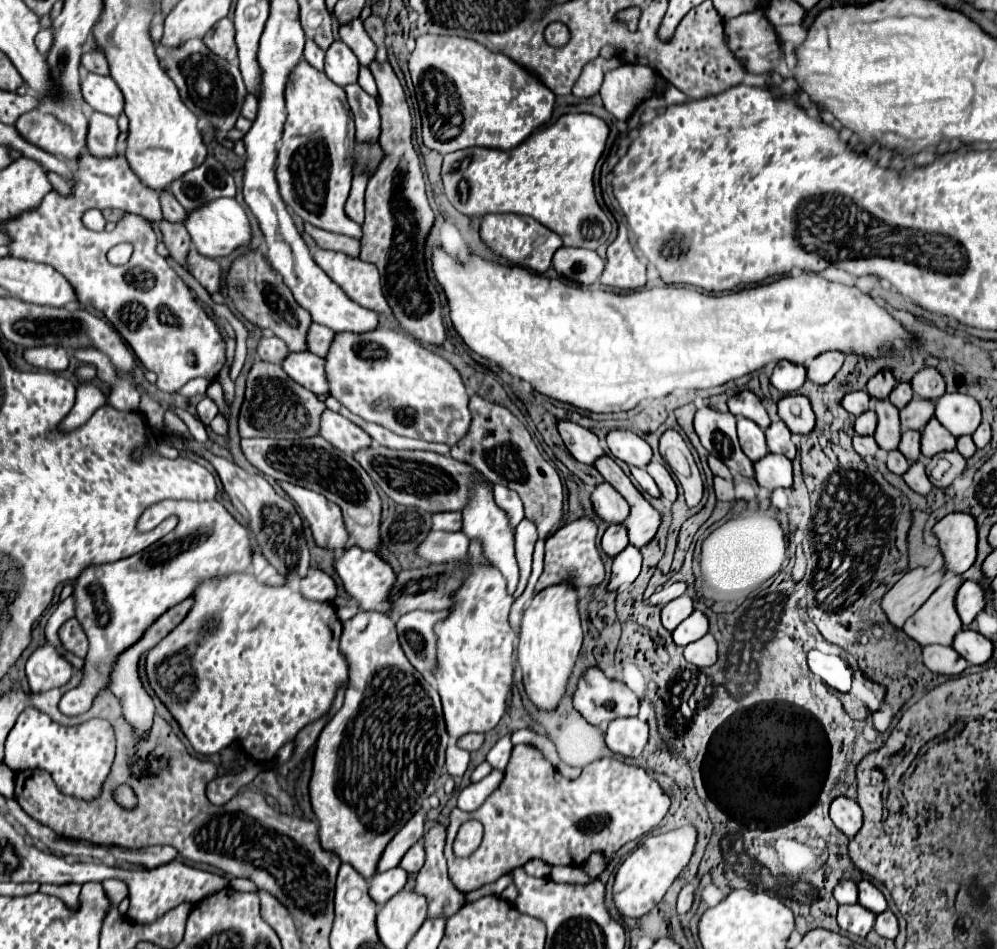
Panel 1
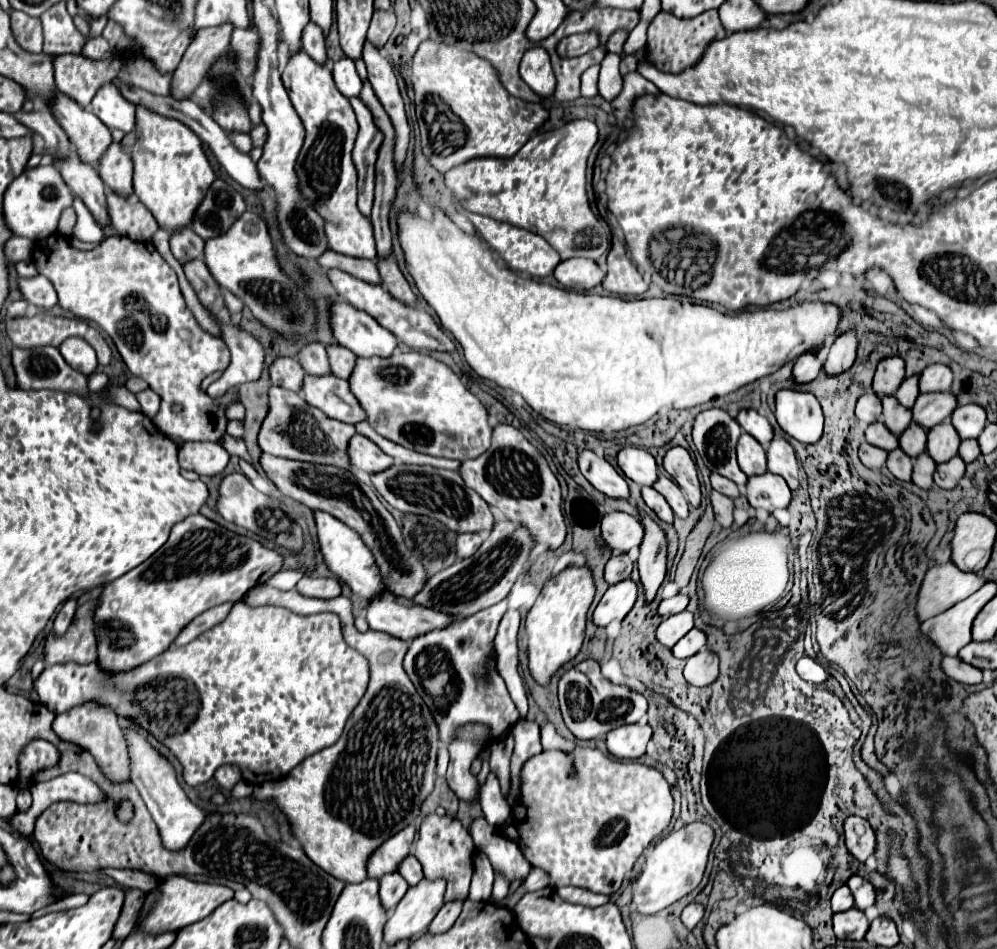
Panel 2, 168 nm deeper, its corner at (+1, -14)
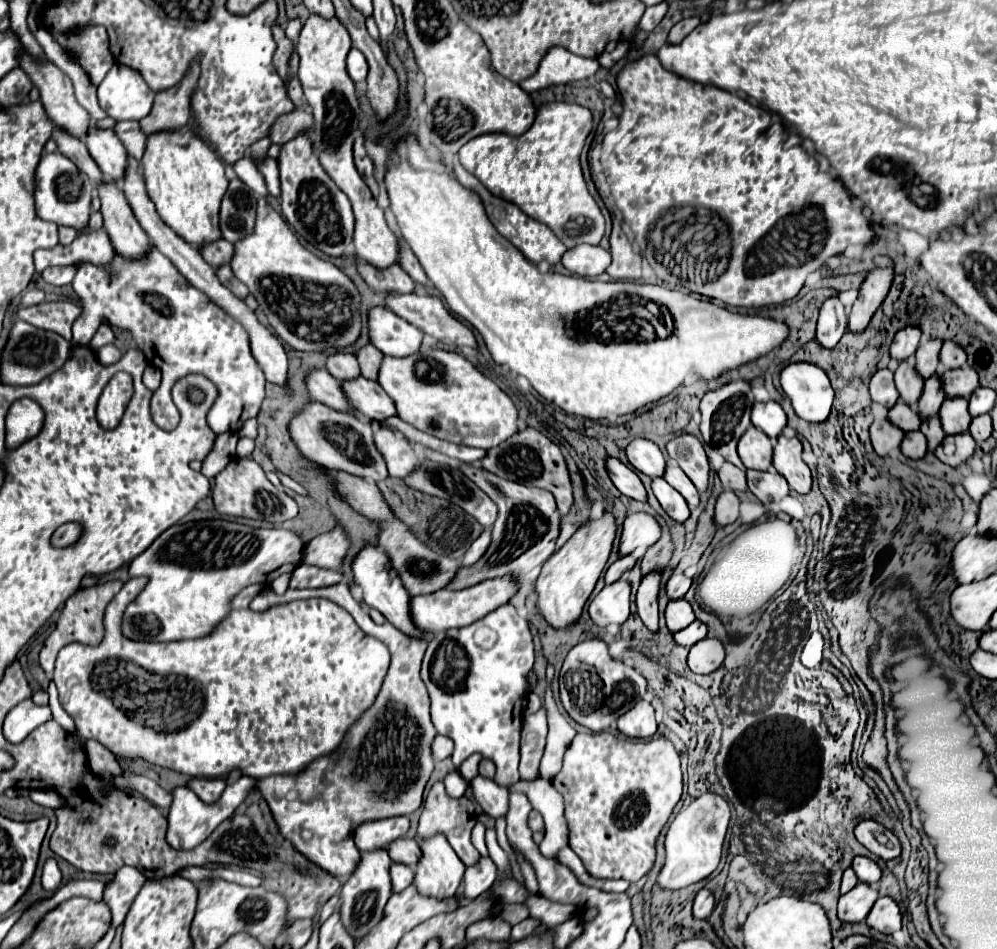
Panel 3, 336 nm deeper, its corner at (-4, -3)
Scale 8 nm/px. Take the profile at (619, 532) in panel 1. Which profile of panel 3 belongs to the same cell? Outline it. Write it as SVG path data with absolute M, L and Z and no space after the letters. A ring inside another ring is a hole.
M629 554L629 556L623 556L623 558L619 558L617 562L613 562L609 568L607 568L607 572L605 572L605 584L613 584L613 582L617 582L627 570L631 570L633 566L635 566L635 558Z

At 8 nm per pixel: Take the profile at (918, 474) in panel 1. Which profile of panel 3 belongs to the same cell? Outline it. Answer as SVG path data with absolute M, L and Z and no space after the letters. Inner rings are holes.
M937 414L921 422L921 432L925 432L925 436L929 440L929 452L933 452L937 448L937 444L945 438L945 432L941 428L941 422L939 422Z

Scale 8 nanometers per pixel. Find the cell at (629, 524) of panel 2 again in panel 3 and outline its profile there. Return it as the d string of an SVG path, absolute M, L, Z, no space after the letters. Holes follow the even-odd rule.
M645 512L629 514L623 524L619 554L627 556L637 548L649 548L659 540L659 536L661 536L661 528L653 516Z

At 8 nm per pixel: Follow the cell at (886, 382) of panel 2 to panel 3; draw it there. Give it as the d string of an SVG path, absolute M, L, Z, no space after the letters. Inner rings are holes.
M907 326L895 334L895 340L891 344L891 356L897 360L905 360L915 354L921 338L919 326Z

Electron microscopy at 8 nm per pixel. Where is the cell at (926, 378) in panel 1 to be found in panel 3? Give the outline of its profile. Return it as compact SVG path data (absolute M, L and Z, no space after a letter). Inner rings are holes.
M945 340L941 354L939 354L939 360L941 360L943 368L961 368L967 362L967 352L959 342Z

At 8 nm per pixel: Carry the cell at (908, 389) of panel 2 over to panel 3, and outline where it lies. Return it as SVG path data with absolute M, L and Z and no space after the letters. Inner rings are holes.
M935 338L935 340L929 340L917 348L917 354L915 354L917 370L921 370L923 376L931 376L933 372L937 372L941 346L943 346L943 340Z

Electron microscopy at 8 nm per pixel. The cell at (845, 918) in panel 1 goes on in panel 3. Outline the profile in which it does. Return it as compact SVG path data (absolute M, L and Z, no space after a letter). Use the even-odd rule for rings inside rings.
M859 882L853 890L849 890L847 894L843 894L839 898L837 914L841 920L851 922L851 924L863 922L877 898L879 898L879 892L871 884Z

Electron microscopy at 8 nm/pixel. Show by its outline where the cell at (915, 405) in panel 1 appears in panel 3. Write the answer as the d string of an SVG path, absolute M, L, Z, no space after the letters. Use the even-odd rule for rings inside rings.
M971 366L945 370L941 374L941 378L943 378L943 388L945 388L947 396L965 396L965 398L969 398L973 388L979 386L979 374Z

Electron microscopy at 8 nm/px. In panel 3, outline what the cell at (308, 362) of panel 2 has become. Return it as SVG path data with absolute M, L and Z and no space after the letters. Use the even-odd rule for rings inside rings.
M337 352L333 356L327 358L327 370L331 372L331 376L335 376L337 380L353 380L361 376L361 368L359 362L355 358L355 354L343 354Z

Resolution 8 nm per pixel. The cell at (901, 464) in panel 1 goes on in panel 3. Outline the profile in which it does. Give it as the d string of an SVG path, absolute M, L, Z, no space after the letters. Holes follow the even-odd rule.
M915 430L915 432L907 432L905 434L905 440L901 444L901 452L907 456L907 458L923 458L927 454L927 438L921 430Z

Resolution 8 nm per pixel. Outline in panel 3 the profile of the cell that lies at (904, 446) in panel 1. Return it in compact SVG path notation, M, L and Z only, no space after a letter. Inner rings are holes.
M935 372L933 376L927 378L925 382L925 390L923 390L923 396L919 400L919 412L921 412L921 418L925 420L925 416L933 416L939 412L941 404L945 400L945 392L943 392L943 382L941 382L941 374Z

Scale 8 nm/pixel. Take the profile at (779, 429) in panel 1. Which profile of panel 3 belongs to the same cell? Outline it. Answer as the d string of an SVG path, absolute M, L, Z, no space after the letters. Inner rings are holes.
M779 436L773 450L773 466L789 482L791 490L799 494L811 492L811 470L801 460L801 442L797 438Z

